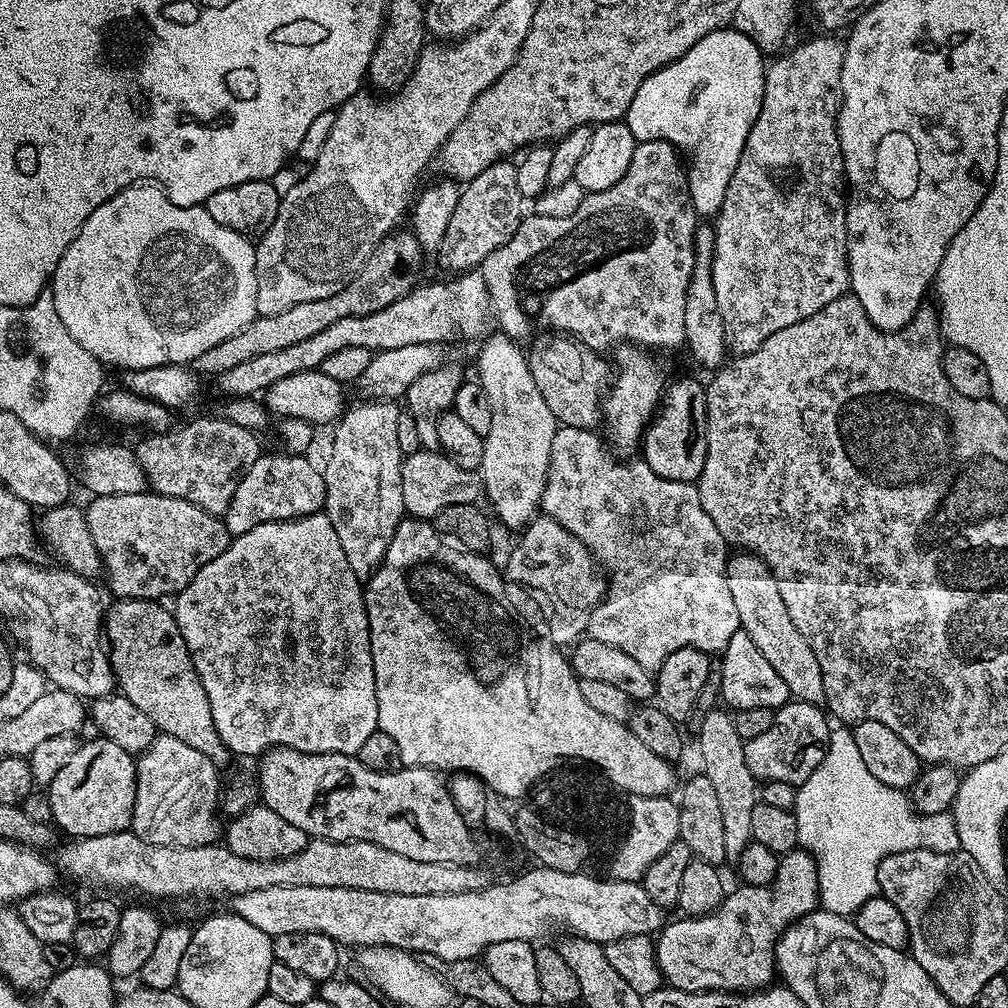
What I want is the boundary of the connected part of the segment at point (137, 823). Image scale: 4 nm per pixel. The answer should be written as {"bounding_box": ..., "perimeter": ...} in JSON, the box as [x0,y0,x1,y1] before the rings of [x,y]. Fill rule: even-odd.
{"bounding_box":[130,735,222,848],"perimeter":[[[157,735],[151,746],[144,752],[139,753],[136,760],[136,797],[134,798],[130,831],[138,838],[158,846],[174,846],[176,848],[177,846],[206,846],[207,844],[217,843],[222,836],[222,820],[220,824],[219,818],[216,817],[216,810],[218,814],[218,809],[222,804],[222,782],[220,784],[220,776],[216,772],[219,772],[217,765],[212,764],[210,758],[206,758],[206,754],[198,754],[198,750],[194,750],[194,746],[186,746],[186,742],[178,742],[178,738],[173,736]]]}

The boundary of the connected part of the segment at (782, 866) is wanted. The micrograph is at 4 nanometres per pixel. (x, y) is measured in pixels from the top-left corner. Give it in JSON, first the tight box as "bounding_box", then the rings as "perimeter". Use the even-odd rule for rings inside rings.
{"bounding_box":[655,850,820,994],"perimeter":[[[793,850],[785,852],[779,857],[774,878],[766,886],[754,886],[753,884],[741,883],[740,888],[736,888],[727,893],[724,897],[724,903],[718,905],[715,910],[705,916],[684,916],[673,922],[665,923],[655,937],[656,961],[660,967],[660,973],[664,975],[664,984],[670,988],[677,988],[683,992],[735,992],[737,994],[747,994],[757,990],[763,990],[773,983],[776,971],[776,944],[780,936],[792,927],[796,921],[800,920],[806,914],[817,911],[820,902],[820,887],[818,886],[818,874],[816,873],[816,859],[809,852],[803,850]]]}

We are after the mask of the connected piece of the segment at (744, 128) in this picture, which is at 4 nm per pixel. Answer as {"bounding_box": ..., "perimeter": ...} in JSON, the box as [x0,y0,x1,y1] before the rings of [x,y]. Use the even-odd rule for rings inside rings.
{"bounding_box":[626,26,766,218],"perimeter":[[[732,26],[719,28],[706,34],[702,42],[694,42],[682,58],[650,74],[650,78],[638,86],[634,102],[630,102],[626,123],[636,141],[669,140],[686,157],[688,189],[697,217],[715,218],[720,212],[726,186],[730,186],[730,178],[734,178],[746,138],[762,110],[765,71],[766,60],[760,47],[745,32],[737,32]]]}

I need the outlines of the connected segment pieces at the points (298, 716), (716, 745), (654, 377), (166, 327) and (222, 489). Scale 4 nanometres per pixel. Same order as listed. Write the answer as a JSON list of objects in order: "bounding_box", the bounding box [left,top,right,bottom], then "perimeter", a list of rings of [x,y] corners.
[{"bounding_box":[174,511,378,757],"perimeter":[[[323,511],[315,512],[312,516],[303,516],[297,520],[279,520],[278,522],[266,522],[262,526],[254,526],[254,530],[246,530],[246,534],[235,537],[229,543],[228,549],[214,562],[206,562],[198,574],[185,588],[183,588],[175,597],[174,615],[178,622],[178,630],[182,630],[182,638],[186,638],[186,646],[190,650],[190,658],[194,662],[194,670],[198,670],[198,678],[202,682],[202,690],[206,690],[206,698],[210,698],[210,714],[214,714],[214,726],[222,738],[222,742],[228,747],[229,753],[240,756],[259,757],[269,748],[293,748],[299,752],[333,752],[334,754],[346,754],[347,756],[356,756],[357,752],[365,745],[366,738],[374,734],[378,729],[378,694],[374,686],[374,658],[370,654],[370,626],[368,625],[368,615],[364,605],[364,590],[362,581],[350,570],[350,562],[346,562],[346,550],[342,550],[342,542],[338,542],[338,530],[330,522],[330,518]]]},{"bounding_box":[696,708,758,860],"perimeter":[[[715,708],[707,714],[696,738],[700,744],[702,775],[710,779],[713,789],[717,791],[718,806],[722,811],[722,826],[725,827],[726,858],[736,860],[752,840],[751,815],[758,803],[758,782],[746,766],[744,741],[738,736],[731,715],[721,710],[723,709]]]},{"bounding_box":[602,346,666,454],"perimeter":[[[624,346],[616,354],[616,360],[620,363],[620,373],[616,376],[616,385],[613,386],[612,393],[609,396],[607,393],[603,401],[602,424],[605,429],[608,427],[607,443],[617,453],[628,454],[635,444],[637,447],[643,441],[644,429],[648,427],[650,417],[657,411],[660,397],[664,394],[666,379],[664,380],[663,374],[660,373],[659,366],[648,357],[651,355],[647,351],[636,346]]]},{"bounding_box":[50,182,258,370],"perimeter":[[[141,182],[132,185],[130,188],[123,188],[118,194],[114,194],[106,202],[102,202],[102,206],[98,206],[98,210],[94,210],[90,214],[90,218],[86,218],[86,222],[82,222],[82,226],[76,232],[76,237],[72,239],[70,246],[62,254],[58,266],[52,272],[50,291],[52,301],[54,302],[54,310],[58,310],[58,318],[62,318],[62,326],[66,326],[66,330],[70,330],[70,338],[74,338],[74,342],[78,342],[78,346],[82,346],[82,350],[94,354],[94,358],[99,360],[102,365],[110,366],[110,364],[113,364],[114,367],[120,368],[119,370],[149,368],[150,366],[162,366],[163,364],[182,364],[188,366],[196,361],[198,354],[210,350],[210,346],[218,346],[218,342],[223,342],[224,339],[230,338],[230,334],[238,334],[246,326],[250,326],[252,320],[256,319],[258,315],[256,310],[256,249],[253,241],[249,237],[238,234],[226,226],[218,226],[218,222],[214,222],[214,218],[210,218],[210,214],[204,207],[187,208],[186,206],[178,206],[168,198],[163,188],[152,182]]]},{"bounding_box":[134,416,262,517],"perimeter":[[[204,416],[181,428],[172,426],[145,435],[148,437],[140,445],[135,445],[134,451],[151,491],[194,502],[194,506],[202,506],[210,514],[223,517],[230,506],[230,498],[234,498],[234,490],[238,490],[238,482],[262,455],[262,448],[257,433],[216,416]]]}]

